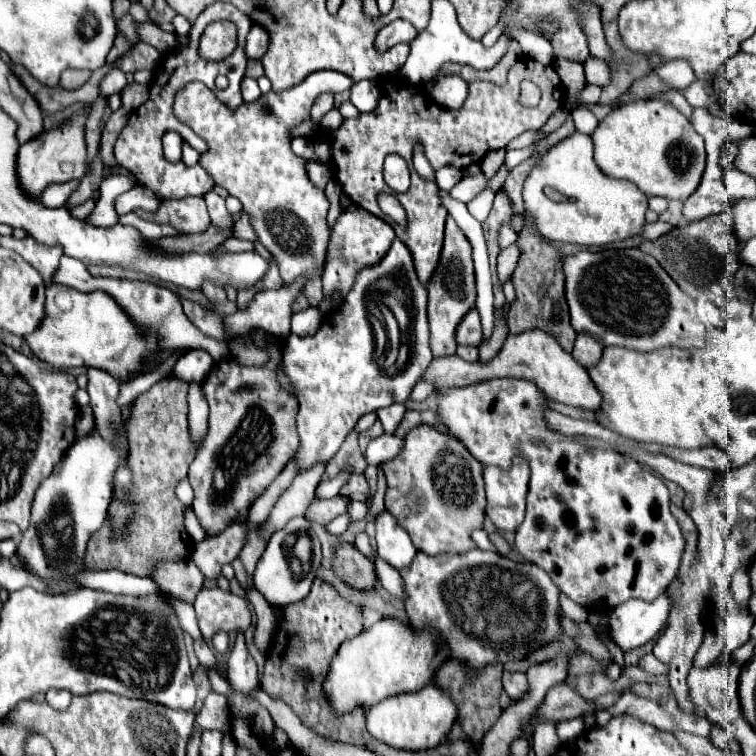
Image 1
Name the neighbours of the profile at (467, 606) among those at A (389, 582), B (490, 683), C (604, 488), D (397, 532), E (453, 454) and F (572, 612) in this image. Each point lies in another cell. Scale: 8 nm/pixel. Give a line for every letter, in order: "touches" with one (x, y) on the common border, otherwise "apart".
A: touches (402, 584)
B: touches (476, 669)
C: touches (545, 571)
D: touches (410, 563)
E: touches (445, 552)
F: touches (558, 602)

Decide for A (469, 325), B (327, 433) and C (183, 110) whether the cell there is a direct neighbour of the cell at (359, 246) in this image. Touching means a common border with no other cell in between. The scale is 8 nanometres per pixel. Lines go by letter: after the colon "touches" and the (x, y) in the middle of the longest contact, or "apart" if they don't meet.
A: apart
B: touches (367, 266)
C: touches (325, 252)

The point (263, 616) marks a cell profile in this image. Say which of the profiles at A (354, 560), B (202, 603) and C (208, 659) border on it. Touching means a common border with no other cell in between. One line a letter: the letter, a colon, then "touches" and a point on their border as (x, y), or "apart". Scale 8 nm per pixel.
A: apart
B: touches (248, 603)
C: apart

